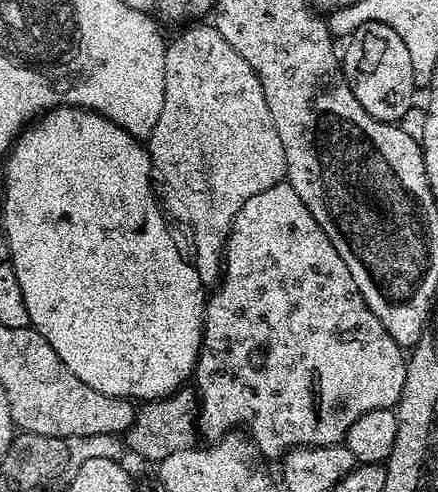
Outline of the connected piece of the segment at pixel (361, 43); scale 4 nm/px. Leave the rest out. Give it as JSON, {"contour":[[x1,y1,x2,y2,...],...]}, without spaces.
{"contour":[[369,21,361,26,346,41,347,49,342,49,341,63,343,65,343,79,349,86,349,90,353,90,353,98,357,98,357,102,361,102,361,106,365,106,365,110,369,114,373,114,373,118,377,118,386,124,399,124,405,116,405,112,416,103,417,89,414,84,414,74,412,59,405,50,405,45,401,42,401,37,395,30,379,21]]}

